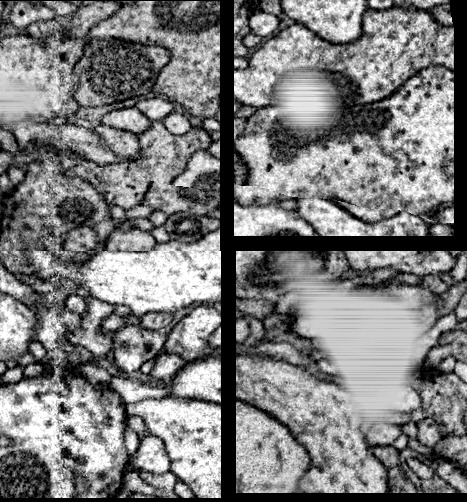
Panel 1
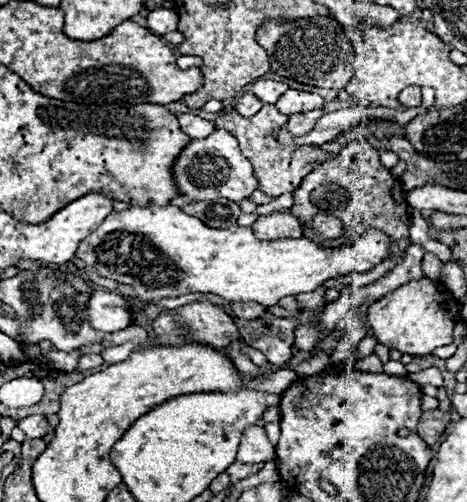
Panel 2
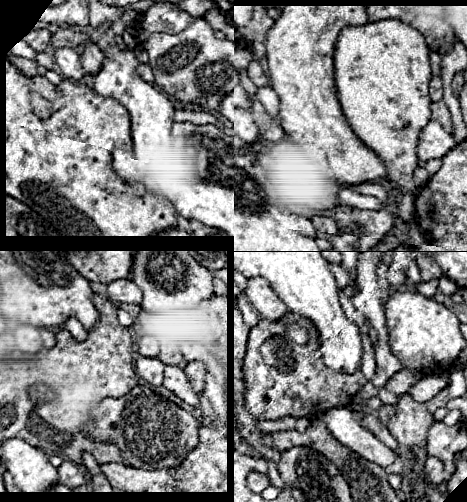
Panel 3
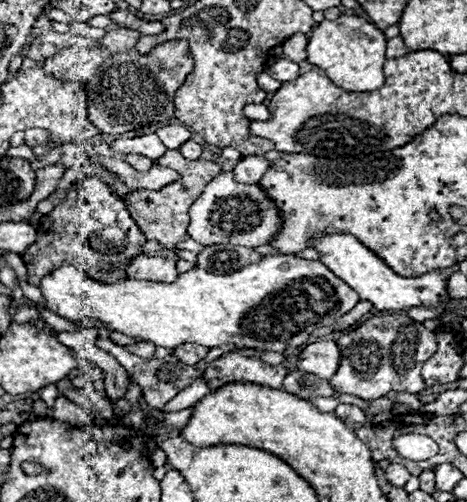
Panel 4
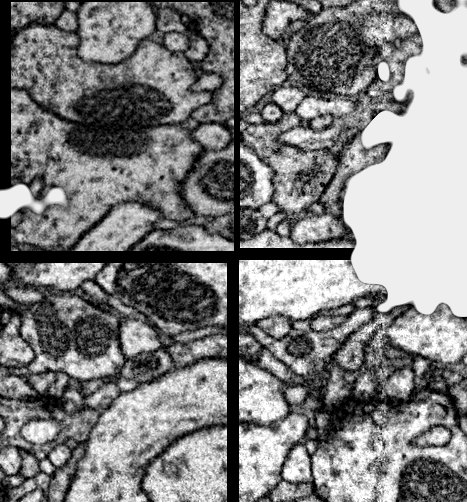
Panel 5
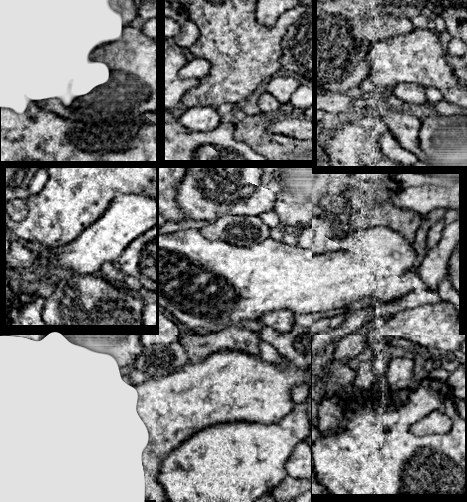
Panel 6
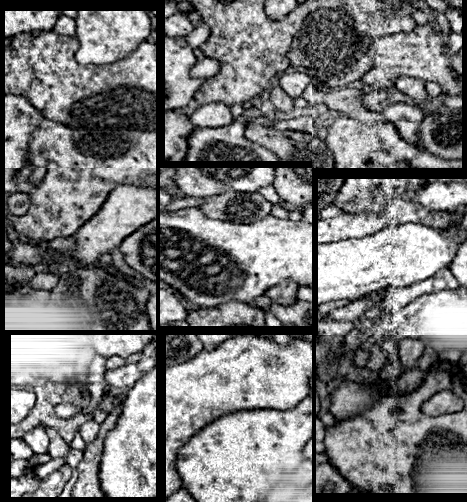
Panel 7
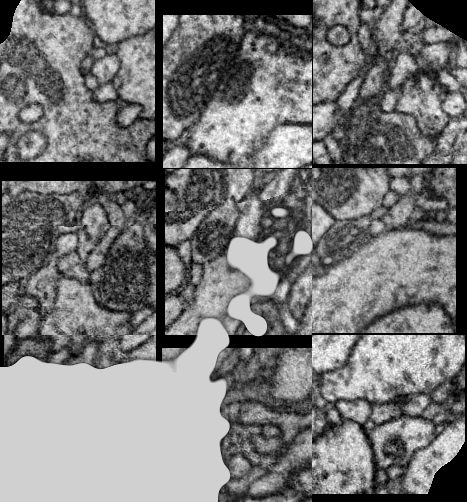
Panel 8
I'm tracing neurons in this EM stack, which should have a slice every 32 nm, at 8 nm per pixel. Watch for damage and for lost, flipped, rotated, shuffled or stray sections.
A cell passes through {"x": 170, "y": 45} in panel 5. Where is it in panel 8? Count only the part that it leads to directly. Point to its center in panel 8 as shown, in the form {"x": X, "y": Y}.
{"x": 105, "y": 69}

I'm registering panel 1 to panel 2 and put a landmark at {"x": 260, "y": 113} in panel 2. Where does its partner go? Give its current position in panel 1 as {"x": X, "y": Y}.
{"x": 164, "y": 131}

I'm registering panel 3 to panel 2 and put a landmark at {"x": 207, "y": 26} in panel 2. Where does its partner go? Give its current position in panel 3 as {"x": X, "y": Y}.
{"x": 62, "y": 369}

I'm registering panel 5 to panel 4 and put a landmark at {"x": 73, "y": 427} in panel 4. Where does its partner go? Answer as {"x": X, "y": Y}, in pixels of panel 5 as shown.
{"x": 395, "y": 398}

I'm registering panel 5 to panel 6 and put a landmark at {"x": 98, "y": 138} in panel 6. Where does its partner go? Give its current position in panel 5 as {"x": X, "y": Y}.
{"x": 101, "y": 141}

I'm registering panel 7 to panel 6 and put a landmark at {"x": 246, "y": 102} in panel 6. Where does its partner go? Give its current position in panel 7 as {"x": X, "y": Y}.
{"x": 259, "y": 99}

